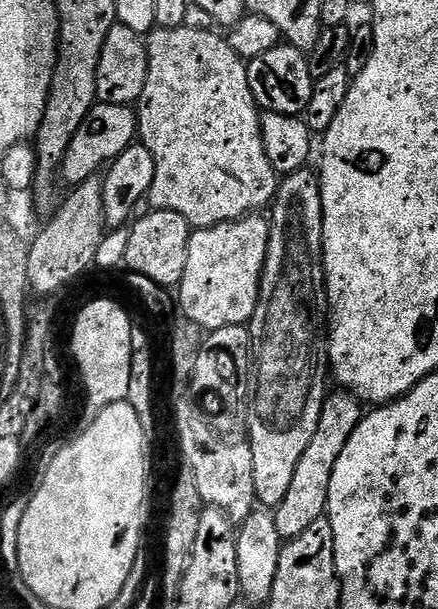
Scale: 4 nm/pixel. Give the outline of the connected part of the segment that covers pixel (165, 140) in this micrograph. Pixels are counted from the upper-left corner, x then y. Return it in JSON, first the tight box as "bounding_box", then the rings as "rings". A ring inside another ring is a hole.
{"bounding_box":[137,26,265,228],"rings":[[[185,26],[172,27],[170,29],[155,29],[146,36],[147,44],[147,76],[145,77],[145,89],[141,106],[137,111],[137,127],[141,132],[141,139],[146,146],[150,147],[151,154],[155,156],[155,179],[151,183],[149,192],[150,206],[156,211],[176,211],[181,213],[181,217],[186,219],[188,224],[196,228],[214,227],[217,223],[234,221],[246,216],[251,207],[251,198],[255,195],[255,187],[247,183],[247,171],[243,167],[264,166],[265,156],[263,153],[263,133],[261,130],[261,115],[257,110],[257,104],[252,98],[251,86],[247,84],[246,78],[240,72],[244,70],[244,60],[236,55],[235,51],[226,42],[223,43],[214,33],[206,30],[187,28]]]}

